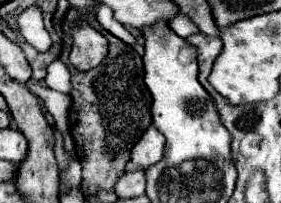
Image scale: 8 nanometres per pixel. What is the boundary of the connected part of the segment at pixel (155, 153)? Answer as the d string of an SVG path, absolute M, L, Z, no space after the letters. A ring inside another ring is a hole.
M151 125L145 135L137 141L137 145L131 151L131 161L135 165L139 165L141 169L161 161L163 157L163 147L165 147L165 137L161 135L161 131L155 129L155 125Z

